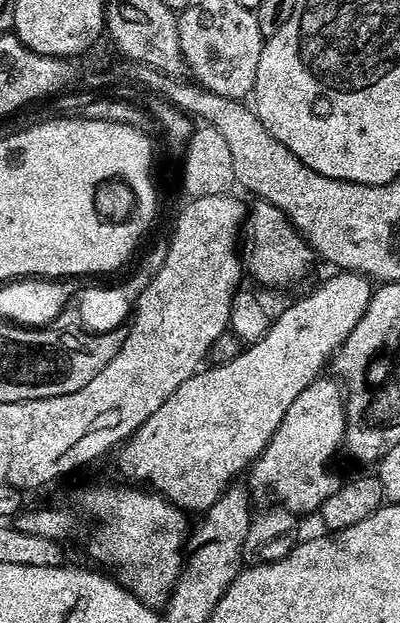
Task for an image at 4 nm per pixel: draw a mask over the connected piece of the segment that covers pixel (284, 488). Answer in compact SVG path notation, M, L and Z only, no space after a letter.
M319 377L313 379L308 386L302 390L300 397L288 405L288 413L284 413L284 421L276 429L276 433L268 441L268 445L258 454L249 468L250 475L249 486L255 492L267 491L270 495L275 495L277 506L286 508L295 513L302 511L317 512L336 493L340 482L340 476L330 468L330 462L334 459L338 447L343 446L344 436L346 433L346 408L344 406L344 392L341 382L337 378Z

